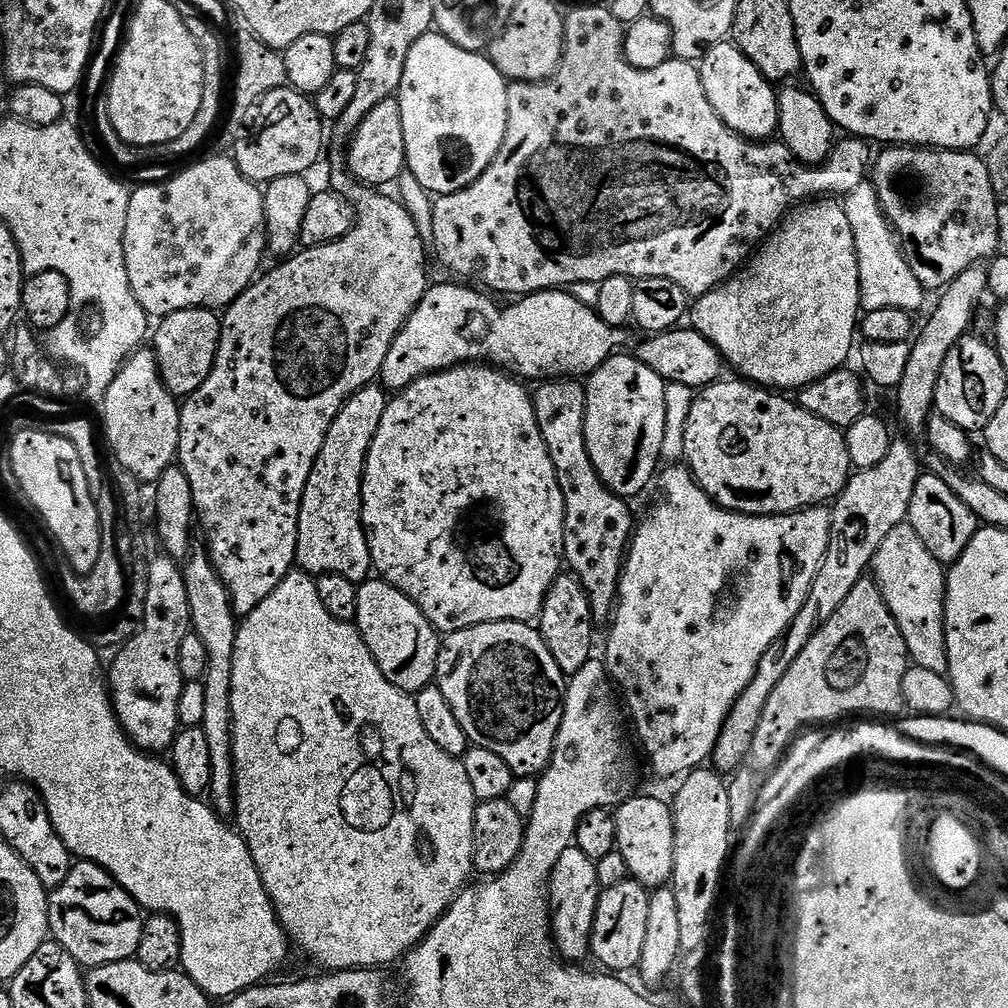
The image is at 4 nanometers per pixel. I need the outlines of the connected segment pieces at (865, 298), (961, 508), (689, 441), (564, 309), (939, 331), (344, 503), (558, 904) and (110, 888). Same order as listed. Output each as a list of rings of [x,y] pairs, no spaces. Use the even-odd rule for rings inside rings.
[[[865,182],[848,193],[843,201],[846,218],[850,218],[850,230],[854,234],[854,246],[860,271],[860,306],[864,312],[897,308],[916,314],[924,304],[926,290],[914,278],[914,270],[906,262],[900,241],[896,239],[891,224],[880,208],[876,185]]]
[[[921,474],[918,478],[918,486],[914,486],[914,498],[910,498],[910,510],[908,511],[907,524],[912,526],[918,532],[926,544],[926,549],[937,559],[937,562],[943,566],[950,566],[970,546],[970,538],[974,538],[978,527],[978,521],[975,514],[942,482],[942,478],[931,474]]]
[[[721,378],[699,389],[684,420],[686,467],[700,483],[700,489],[715,504],[747,516],[782,516],[835,501],[854,471],[844,432],[804,409],[795,399],[787,400],[784,397],[787,395],[779,391],[762,388],[743,378],[728,379]]]
[[[440,284],[429,287],[422,302],[410,314],[394,342],[390,346],[390,354],[386,354],[386,362],[378,377],[379,383],[389,393],[399,394],[418,378],[428,376],[432,372],[444,372],[458,364],[475,364],[483,362],[501,370],[507,370],[521,381],[559,380],[561,378],[587,378],[597,372],[617,351],[617,329],[611,328],[597,314],[595,307],[583,304],[572,296],[568,290],[549,290],[533,292],[531,296],[521,296],[509,308],[500,309],[491,295],[472,286],[459,288],[456,284]]]
[[[979,263],[962,270],[962,274],[958,274],[958,278],[950,281],[939,293],[940,301],[937,302],[932,317],[925,322],[924,329],[921,332],[919,329],[918,335],[911,341],[910,358],[906,370],[903,371],[900,384],[894,389],[896,408],[900,411],[900,420],[906,427],[923,429],[927,425],[928,417],[936,406],[936,387],[938,386],[938,378],[942,374],[942,366],[946,363],[946,354],[950,354],[950,350],[962,337],[969,335],[971,328],[968,327],[972,324],[976,307],[979,306],[980,299],[986,296],[987,292],[988,270],[983,263]]]
[[[376,382],[368,384],[361,392],[355,392],[342,406],[338,418],[334,418],[326,434],[326,442],[322,442],[322,450],[310,470],[298,514],[296,564],[313,578],[326,574],[342,574],[342,578],[350,578],[350,582],[359,586],[373,575],[374,565],[368,535],[364,532],[362,522],[362,482],[370,442],[374,442],[374,434],[378,434],[378,422],[382,422],[382,414],[386,414],[389,399],[389,393]]]
[[[575,846],[562,850],[562,858],[552,871],[552,879],[548,881],[548,903],[550,905],[550,915],[552,917],[552,939],[558,949],[559,955],[568,962],[580,962],[585,955],[589,955],[592,946],[592,927],[594,918],[598,910],[600,893],[602,891],[596,873],[596,861],[590,859],[582,850]]]
[[[88,860],[73,863],[70,874],[66,874],[66,882],[51,889],[48,897],[48,931],[51,939],[61,944],[85,969],[133,959],[142,942],[145,919],[145,913],[135,898],[106,869]]]

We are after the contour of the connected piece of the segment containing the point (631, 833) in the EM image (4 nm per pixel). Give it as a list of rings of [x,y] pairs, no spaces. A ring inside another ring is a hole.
[[[633,794],[615,809],[616,846],[626,858],[628,875],[649,890],[665,887],[674,870],[674,818],[667,799]]]

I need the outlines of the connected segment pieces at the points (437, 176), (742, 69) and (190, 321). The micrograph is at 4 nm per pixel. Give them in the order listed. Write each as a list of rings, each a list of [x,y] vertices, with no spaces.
[[[435,30],[428,32],[422,38],[418,38],[418,42],[414,42],[410,55],[406,57],[406,70],[402,73],[398,99],[402,110],[402,134],[406,138],[406,168],[410,176],[412,172],[413,178],[426,191],[436,192],[437,197],[449,196],[466,186],[470,186],[475,180],[481,179],[487,173],[490,162],[494,162],[494,158],[502,146],[502,138],[506,138],[506,122],[508,121],[506,118],[506,94],[508,93],[508,86],[509,81],[504,79],[504,75],[495,68],[487,55],[462,50],[462,46],[456,46],[454,42],[450,42]]]
[[[735,42],[713,44],[705,51],[698,67],[710,104],[732,132],[757,142],[771,141],[777,135],[780,126],[777,89],[773,81],[766,79],[758,66],[754,66],[754,62],[742,54]]]
[[[191,308],[163,317],[157,323],[160,324],[157,328],[155,325],[154,351],[160,367],[160,377],[173,396],[192,396],[194,390],[198,390],[198,386],[210,378],[210,370],[214,366],[220,345],[220,322],[221,317],[211,308]]]

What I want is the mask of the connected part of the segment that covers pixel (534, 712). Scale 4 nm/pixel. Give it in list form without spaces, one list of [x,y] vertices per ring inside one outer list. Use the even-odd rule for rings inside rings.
[[[503,620],[502,622],[490,622],[489,624],[479,624],[470,626],[466,630],[449,632],[443,637],[438,654],[438,666],[436,667],[435,687],[442,690],[446,702],[450,702],[450,710],[454,710],[454,715],[458,717],[458,723],[462,730],[466,730],[469,745],[494,750],[494,754],[502,754],[506,766],[510,766],[513,777],[539,777],[546,769],[548,763],[552,761],[554,754],[554,742],[558,738],[558,730],[562,726],[562,714],[564,713],[564,693],[566,691],[566,675],[559,668],[554,655],[548,649],[547,642],[541,636],[539,627],[528,622],[518,620]]]

